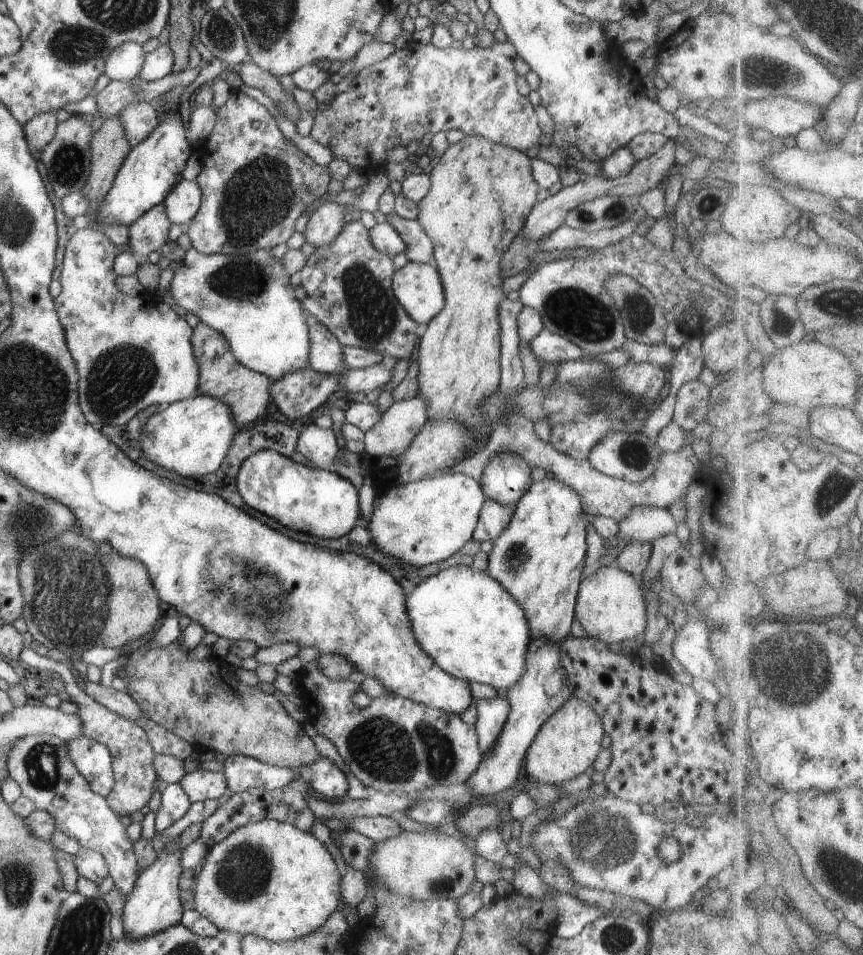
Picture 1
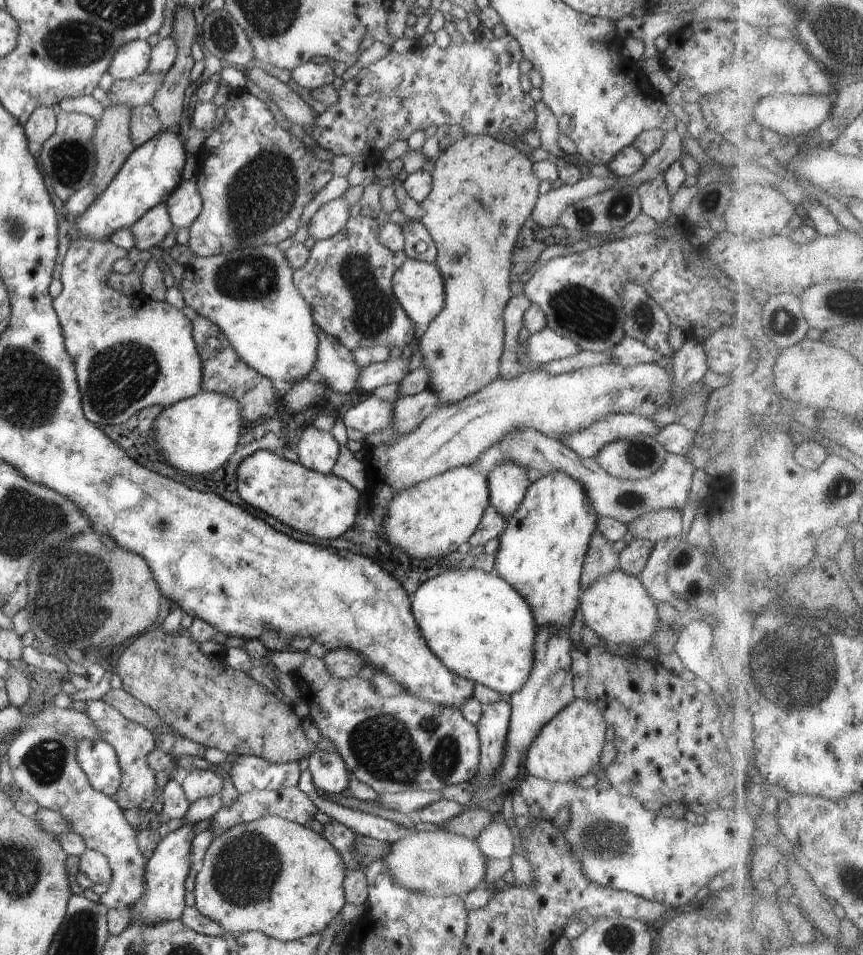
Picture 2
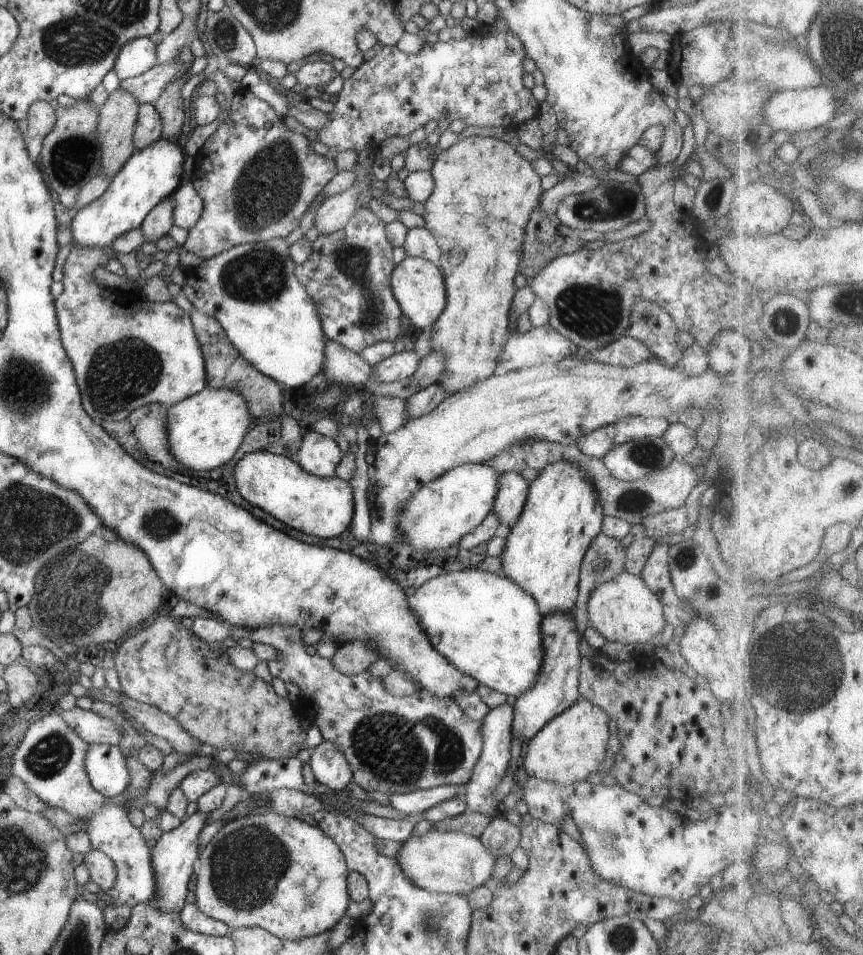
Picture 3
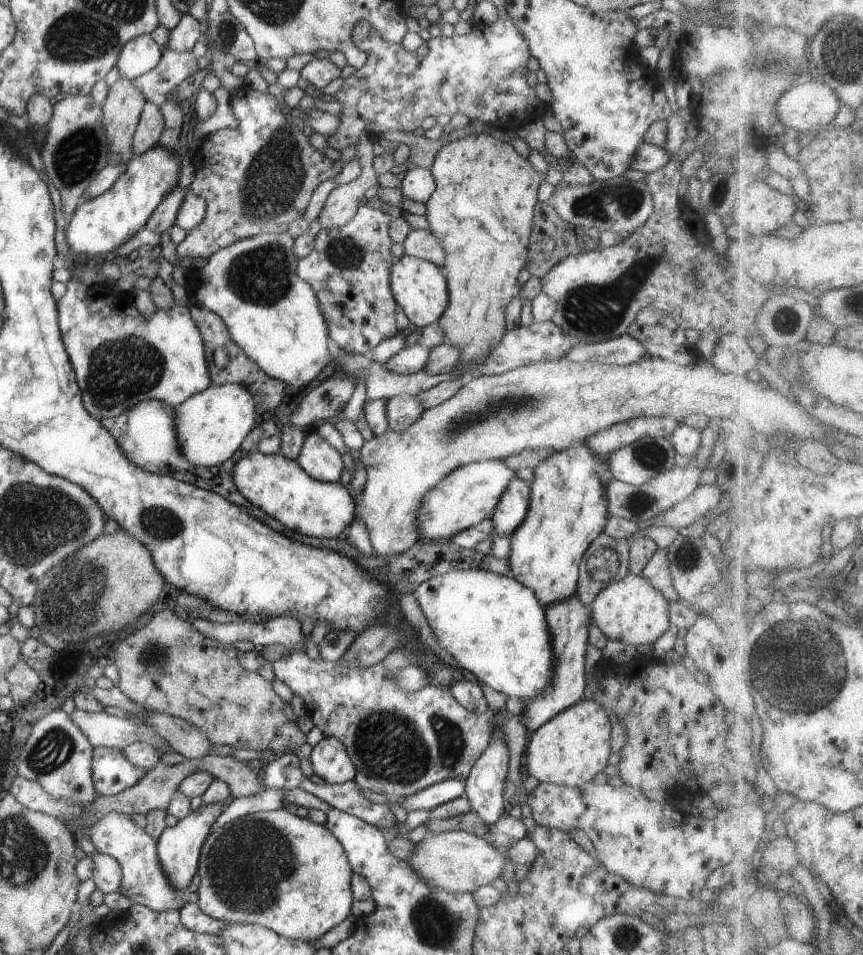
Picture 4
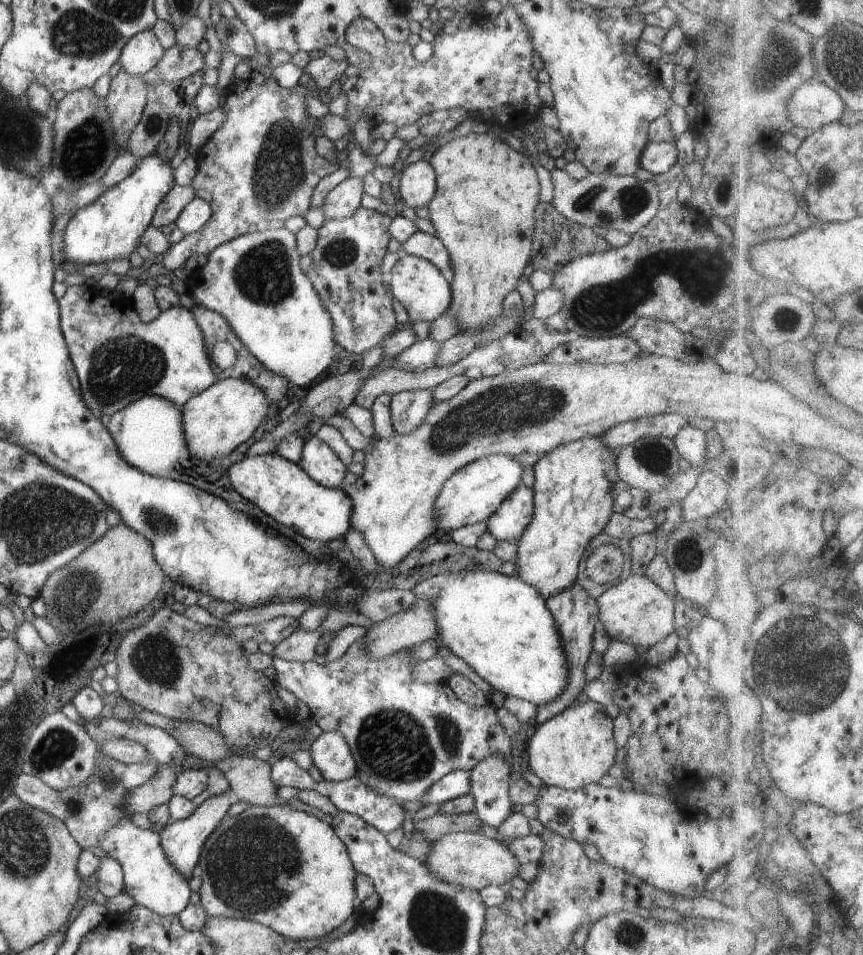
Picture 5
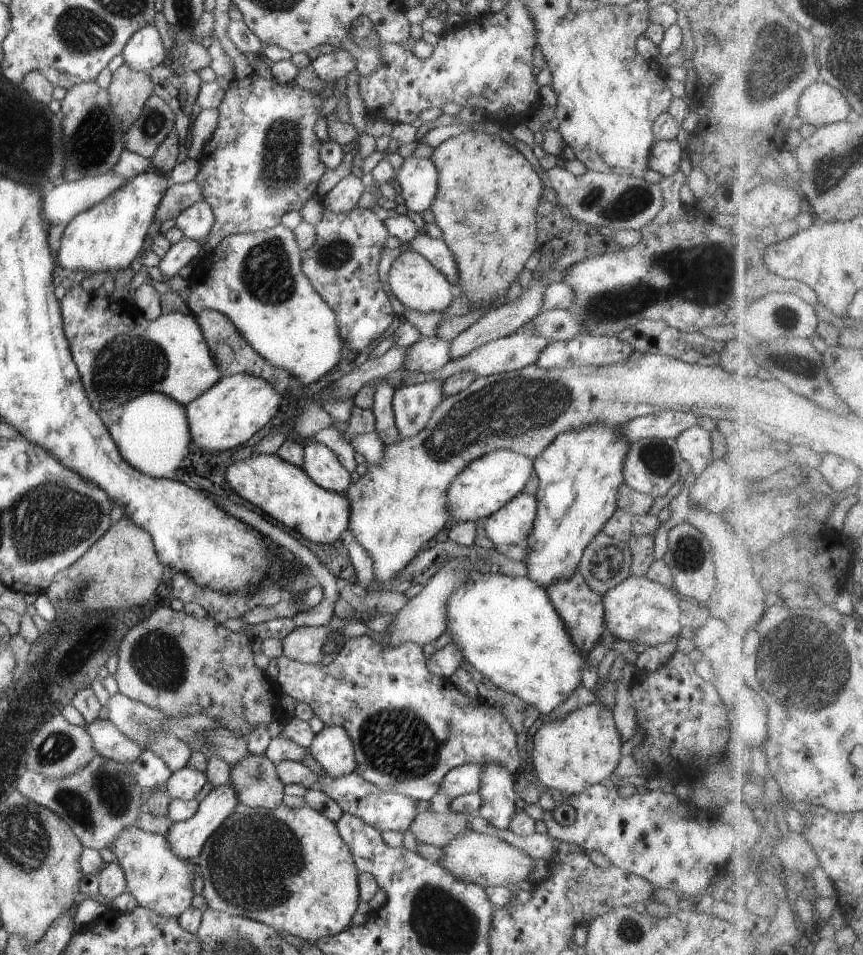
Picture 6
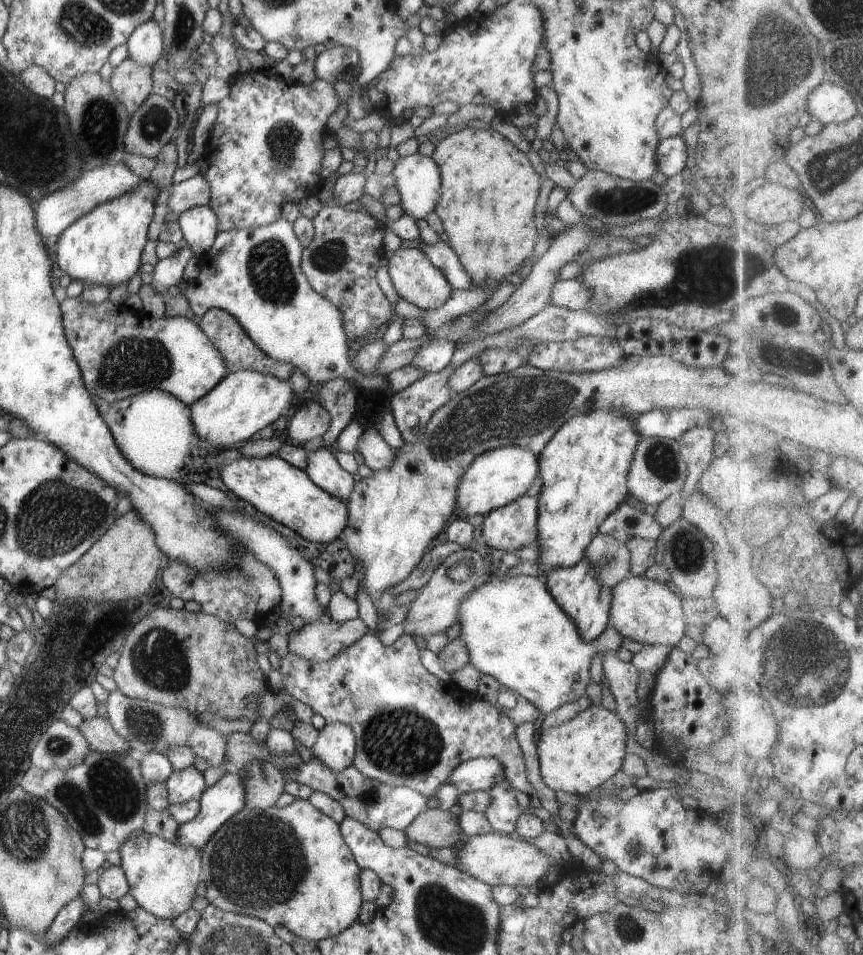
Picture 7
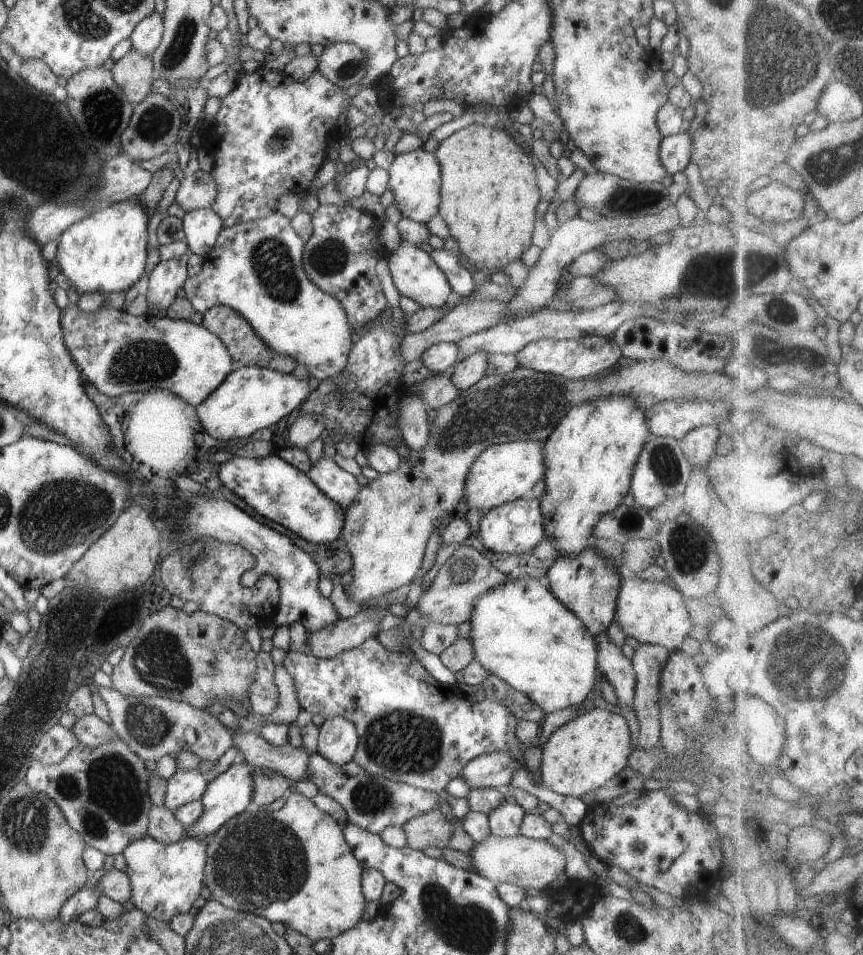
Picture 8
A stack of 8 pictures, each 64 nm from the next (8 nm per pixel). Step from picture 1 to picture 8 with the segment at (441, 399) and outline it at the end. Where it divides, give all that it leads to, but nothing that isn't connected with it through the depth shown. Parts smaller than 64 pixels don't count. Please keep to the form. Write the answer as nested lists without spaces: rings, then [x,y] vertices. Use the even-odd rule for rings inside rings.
[[[472,123],[440,142],[433,152],[440,165],[441,201],[438,214],[448,225],[450,236],[458,244],[458,254],[467,259],[479,280],[486,274],[502,272],[510,262],[520,260],[532,245],[532,232],[536,220],[536,206],[541,194],[535,166],[527,153],[504,130]]]

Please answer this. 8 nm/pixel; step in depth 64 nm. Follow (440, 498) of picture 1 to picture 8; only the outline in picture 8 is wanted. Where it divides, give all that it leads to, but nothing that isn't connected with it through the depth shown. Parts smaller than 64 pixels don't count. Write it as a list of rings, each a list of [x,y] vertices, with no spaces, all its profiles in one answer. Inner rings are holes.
[[[516,439],[514,442],[494,444],[483,450],[468,470],[463,490],[468,510],[476,508],[487,513],[502,503],[529,496],[533,486],[544,478],[544,472],[544,447],[540,442]]]

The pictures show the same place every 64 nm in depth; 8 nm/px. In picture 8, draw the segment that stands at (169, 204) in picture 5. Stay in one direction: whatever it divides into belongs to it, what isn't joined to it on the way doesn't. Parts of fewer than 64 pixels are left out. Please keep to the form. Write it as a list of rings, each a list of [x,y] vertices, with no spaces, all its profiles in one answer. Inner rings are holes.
[[[196,171],[188,173],[180,182],[174,203],[186,212],[211,207],[216,198],[216,182],[209,172]]]

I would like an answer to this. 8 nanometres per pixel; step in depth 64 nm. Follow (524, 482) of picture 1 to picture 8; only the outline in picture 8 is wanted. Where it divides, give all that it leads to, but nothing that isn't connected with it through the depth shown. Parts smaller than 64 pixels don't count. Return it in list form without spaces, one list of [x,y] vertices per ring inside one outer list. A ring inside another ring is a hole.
[[[525,496],[514,502],[502,503],[496,508],[490,509],[480,520],[478,535],[481,544],[492,552],[510,555],[530,553],[532,548],[538,546],[542,542],[542,538],[546,536],[539,499]]]

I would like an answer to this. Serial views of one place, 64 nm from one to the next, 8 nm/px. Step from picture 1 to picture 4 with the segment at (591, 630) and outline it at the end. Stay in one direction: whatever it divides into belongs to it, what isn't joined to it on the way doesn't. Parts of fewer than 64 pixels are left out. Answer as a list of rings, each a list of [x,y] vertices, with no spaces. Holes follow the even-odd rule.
[[[629,573],[619,582],[609,582],[596,596],[590,606],[595,626],[609,641],[619,641],[626,645],[654,645],[672,626],[670,623],[670,602],[648,580],[641,575]]]

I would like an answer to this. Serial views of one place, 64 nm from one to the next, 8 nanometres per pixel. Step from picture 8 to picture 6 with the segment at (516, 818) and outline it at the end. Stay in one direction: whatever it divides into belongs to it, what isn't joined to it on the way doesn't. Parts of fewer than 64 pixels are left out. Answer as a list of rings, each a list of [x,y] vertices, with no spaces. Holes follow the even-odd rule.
[[[498,764],[483,765],[485,768],[478,791],[483,802],[478,814],[496,829],[507,830],[514,816],[521,811],[514,778]]]

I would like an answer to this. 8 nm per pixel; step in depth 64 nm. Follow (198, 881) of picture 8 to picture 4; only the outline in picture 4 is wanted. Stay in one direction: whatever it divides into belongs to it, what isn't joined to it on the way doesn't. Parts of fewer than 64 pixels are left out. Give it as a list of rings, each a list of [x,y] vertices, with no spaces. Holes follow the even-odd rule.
[[[108,812],[99,816],[92,826],[90,840],[97,852],[111,856],[120,864],[122,878],[116,892],[126,896],[133,904],[147,906],[156,911],[180,910],[187,903],[187,892],[176,890],[160,866],[156,854],[157,839],[148,836],[142,827],[136,826],[133,817],[124,813]]]

